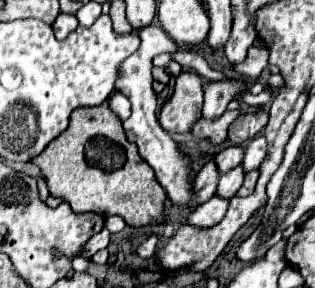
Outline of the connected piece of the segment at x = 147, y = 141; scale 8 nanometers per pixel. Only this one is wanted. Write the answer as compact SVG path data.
M147 25L143 29L139 29L139 37L141 37L141 47L129 59L123 61L123 65L119 69L119 79L115 81L115 89L125 93L131 101L131 117L127 121L123 121L123 129L125 129L127 139L139 147L139 155L155 171L157 181L167 189L169 199L179 207L187 207L191 197L195 197L195 191L191 189L193 161L181 149L181 145L177 141L173 141L173 137L167 135L159 127L159 121L157 121L157 93L151 87L151 83L153 83L151 59L159 53L175 53L179 47L177 47L175 41L171 41L171 37L167 37L167 33L163 33L163 29L159 29L159 25Z

